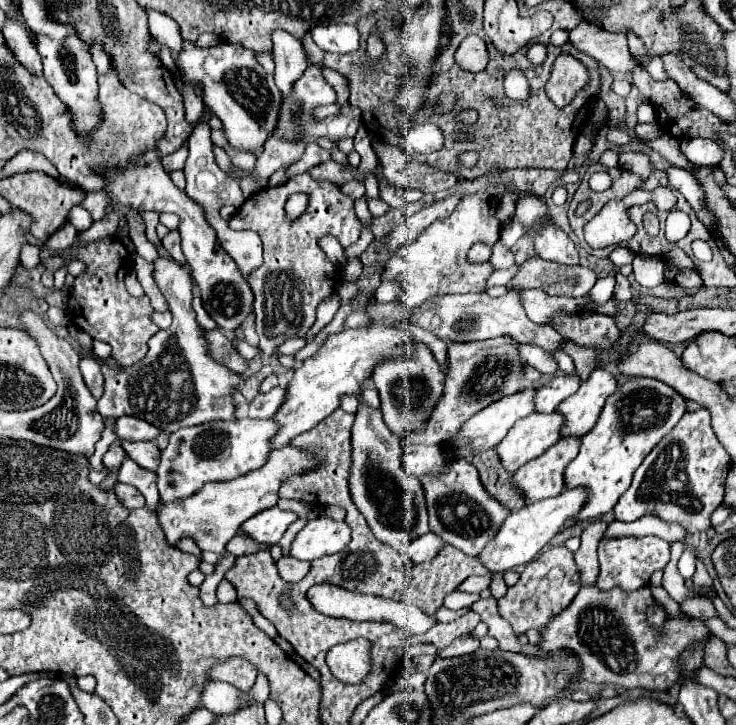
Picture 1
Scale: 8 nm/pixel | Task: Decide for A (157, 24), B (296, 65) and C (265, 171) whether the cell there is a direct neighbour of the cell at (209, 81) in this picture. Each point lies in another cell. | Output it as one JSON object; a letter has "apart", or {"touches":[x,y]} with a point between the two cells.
{"A":{"touches":[179,49]},"B":{"touches":[276,85]},"C":{"touches":[263,144]}}

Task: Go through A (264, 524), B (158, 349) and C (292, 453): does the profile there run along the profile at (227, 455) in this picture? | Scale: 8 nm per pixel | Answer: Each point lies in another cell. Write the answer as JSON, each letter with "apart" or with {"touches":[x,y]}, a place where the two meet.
{"A":"apart","B":{"touches":[201,424]},"C":{"touches":[218,481]}}

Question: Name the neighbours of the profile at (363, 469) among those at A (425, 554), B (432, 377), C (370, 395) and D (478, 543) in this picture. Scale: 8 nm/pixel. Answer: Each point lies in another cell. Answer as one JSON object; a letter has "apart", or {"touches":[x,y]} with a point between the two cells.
{"A":{"touches":[418,537]},"B":{"touches":[388,427]},"C":{"touches":[369,407]},"D":{"touches":[425,503]}}

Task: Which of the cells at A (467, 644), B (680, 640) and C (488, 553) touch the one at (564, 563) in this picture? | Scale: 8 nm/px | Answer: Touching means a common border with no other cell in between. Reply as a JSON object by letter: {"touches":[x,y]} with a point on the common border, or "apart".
{"A":"apart","B":{"touches":[561,610]},"C":{"touches":[533,558]}}

